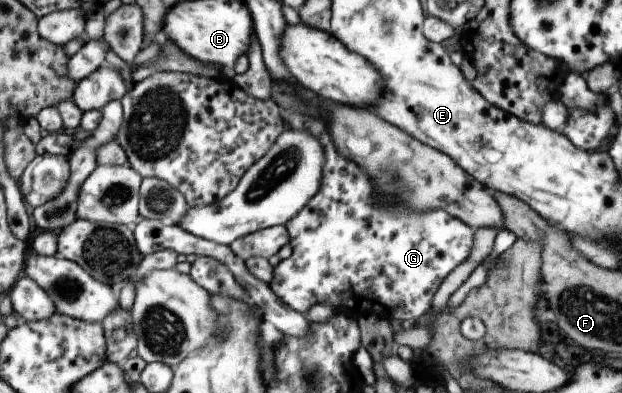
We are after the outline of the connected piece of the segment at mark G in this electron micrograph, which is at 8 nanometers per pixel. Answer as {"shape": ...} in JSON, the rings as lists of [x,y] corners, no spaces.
{"shape":[[[286,110],[284,127],[308,130],[310,136],[318,138],[324,150],[324,164],[318,192],[285,224],[291,253],[273,268],[268,288],[280,302],[303,315],[310,306],[326,302],[334,308],[335,314],[355,321],[360,316],[375,314],[388,321],[419,322],[423,314],[435,305],[432,296],[440,282],[470,254],[474,231],[444,210],[388,210],[386,206],[374,202],[368,174],[360,166],[350,162],[350,159],[338,154],[322,118],[308,116],[306,112]]]}

